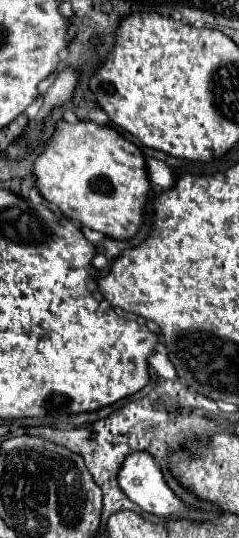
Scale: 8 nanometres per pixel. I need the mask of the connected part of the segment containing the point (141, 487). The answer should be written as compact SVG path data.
M131 453L125 459L125 463L123 463L117 479L119 479L119 487L125 491L125 495L133 503L137 503L143 511L147 511L147 513L153 513L157 517L167 517L167 519L169 517L177 519L177 517L197 517L199 515L199 511L189 509L181 499L177 499L173 495L173 491L167 487L165 479L163 479L161 469L155 465L153 457L147 455L147 453Z

